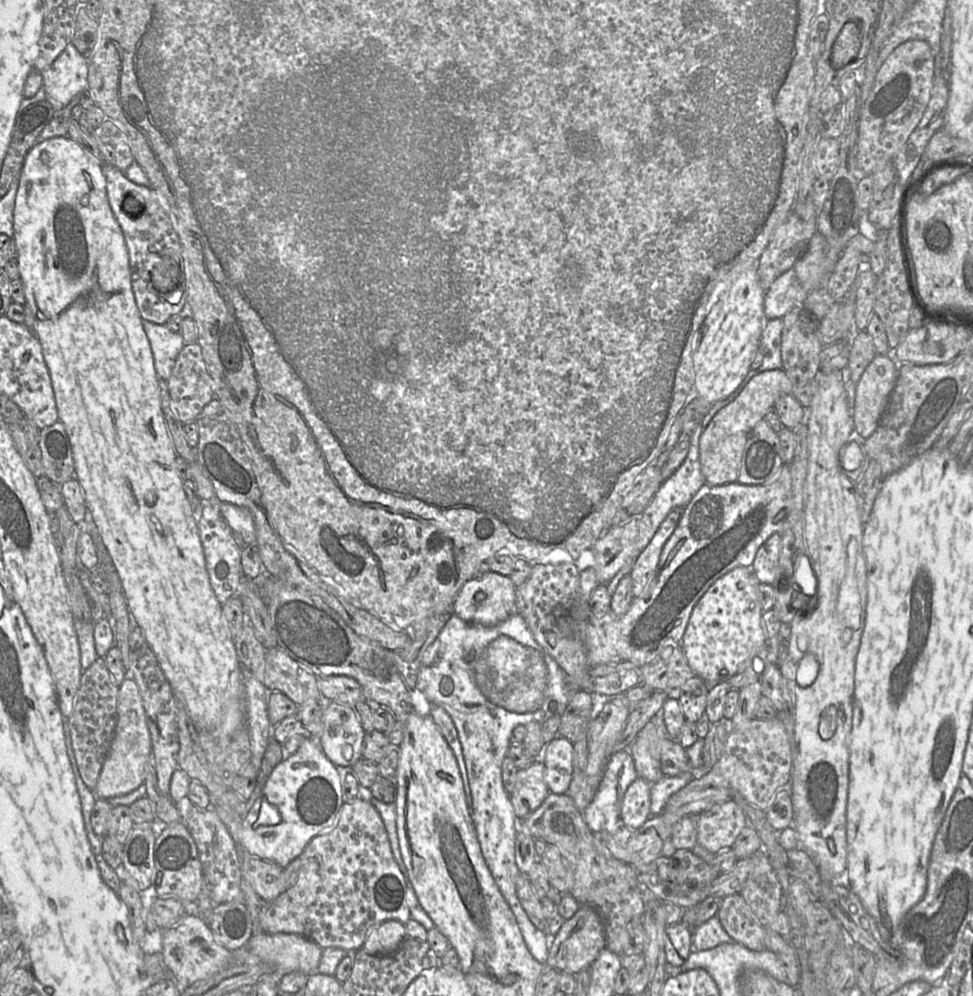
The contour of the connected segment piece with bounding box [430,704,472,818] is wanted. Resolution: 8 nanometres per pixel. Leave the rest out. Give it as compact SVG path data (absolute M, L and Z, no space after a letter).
M431 704L430 716L433 719L434 723L439 728L440 732L444 736L445 740L447 741L448 745L450 746L450 748L452 749L456 757L460 775L464 785L464 791L466 794L469 812L472 818L471 789L469 786L467 767L466 767L466 763L462 751L461 742L459 740L458 731L455 727L455 724L451 716L441 706Z

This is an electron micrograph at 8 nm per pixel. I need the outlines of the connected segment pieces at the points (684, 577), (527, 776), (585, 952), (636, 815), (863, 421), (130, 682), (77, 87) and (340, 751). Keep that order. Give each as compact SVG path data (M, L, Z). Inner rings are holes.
M789 464L783 466L773 481L761 485L746 485L739 482L724 485L704 484L682 509L679 523L662 549L656 574L646 592L633 600L630 609L623 616L617 616L611 610L602 617L592 614L589 600L600 584L593 566L581 571L579 593L569 610L569 615L574 621L575 634L586 646L589 666L630 662L641 668L653 662L665 648L681 644L692 610L708 588L736 567L751 567L759 547L772 534L782 535L782 532L790 526L792 497Z
M536 759L530 766L517 772L510 800L519 821L531 815L550 794L544 780L544 770L541 759Z
M581 906L571 919L564 922L559 932L551 937L546 964L561 973L576 975L588 969L606 948L603 922L592 906Z
M637 777L624 795L621 823L630 830L639 829L651 816L650 788L648 781Z
M890 349L888 354L876 354L856 384L853 422L863 439L877 429L894 390L898 370L899 364Z
M126 678L119 686L117 722L109 752L94 790L97 798L121 796L143 784L150 765L151 750L151 737L138 686L132 678Z
M71 44L42 73L47 101L61 112L88 87L88 59Z
M328 701L323 705L323 732L318 744L326 757L341 771L350 771L363 758L365 731L355 710Z

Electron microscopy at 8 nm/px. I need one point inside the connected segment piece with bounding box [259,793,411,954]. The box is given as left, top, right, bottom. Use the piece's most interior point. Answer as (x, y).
(349, 883)

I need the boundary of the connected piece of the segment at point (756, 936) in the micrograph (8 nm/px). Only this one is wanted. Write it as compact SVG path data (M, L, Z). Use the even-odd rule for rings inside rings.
M740 894L722 898L717 917L733 942L754 951L767 949L765 929Z

